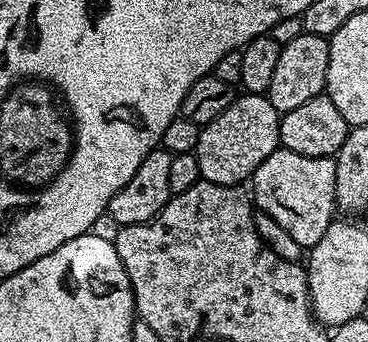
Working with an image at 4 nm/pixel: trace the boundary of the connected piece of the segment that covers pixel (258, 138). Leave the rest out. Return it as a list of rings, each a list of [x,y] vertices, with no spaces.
[[[243,93],[235,98],[229,109],[221,113],[221,117],[213,117],[213,121],[206,123],[199,132],[193,153],[197,157],[200,180],[226,187],[234,187],[250,180],[261,161],[280,150],[280,114],[280,111],[273,109],[266,94]]]

